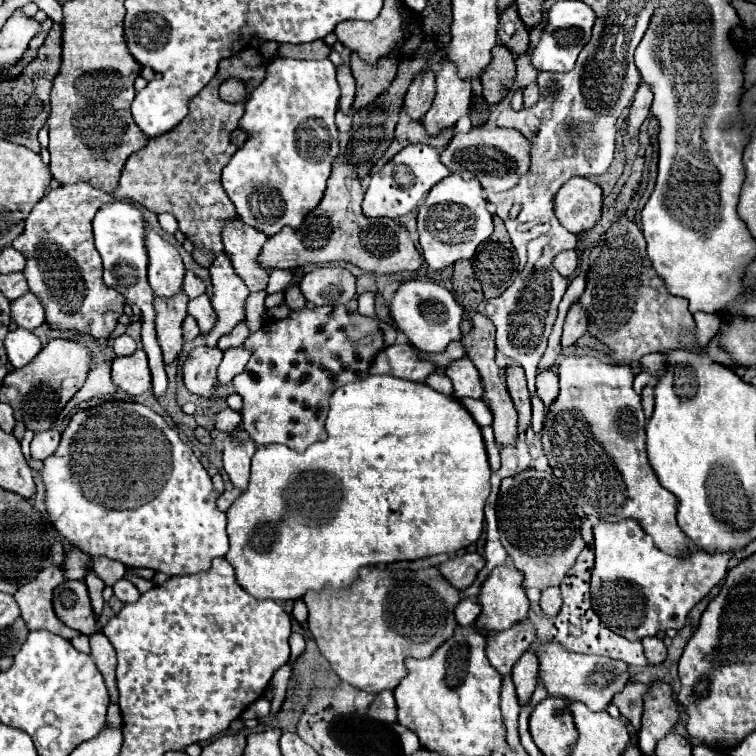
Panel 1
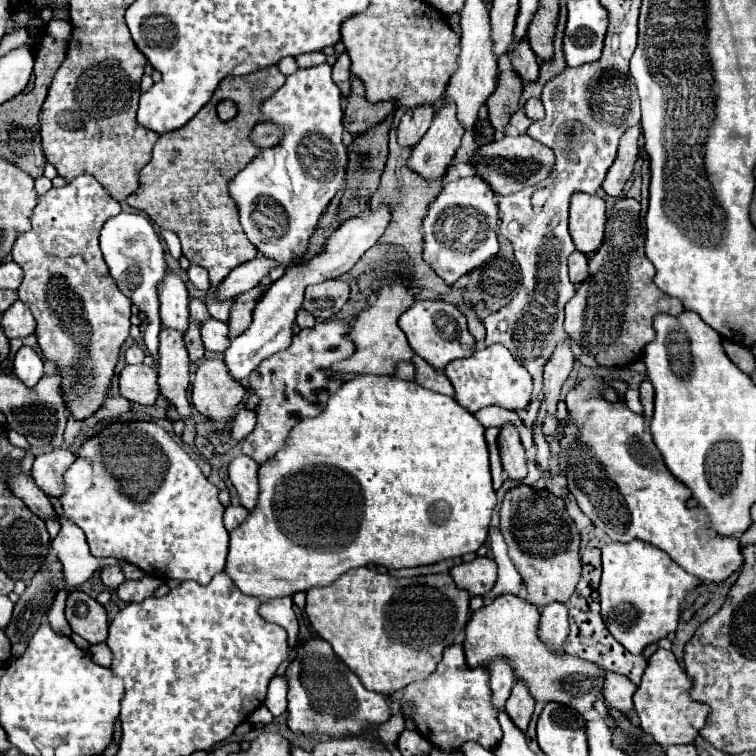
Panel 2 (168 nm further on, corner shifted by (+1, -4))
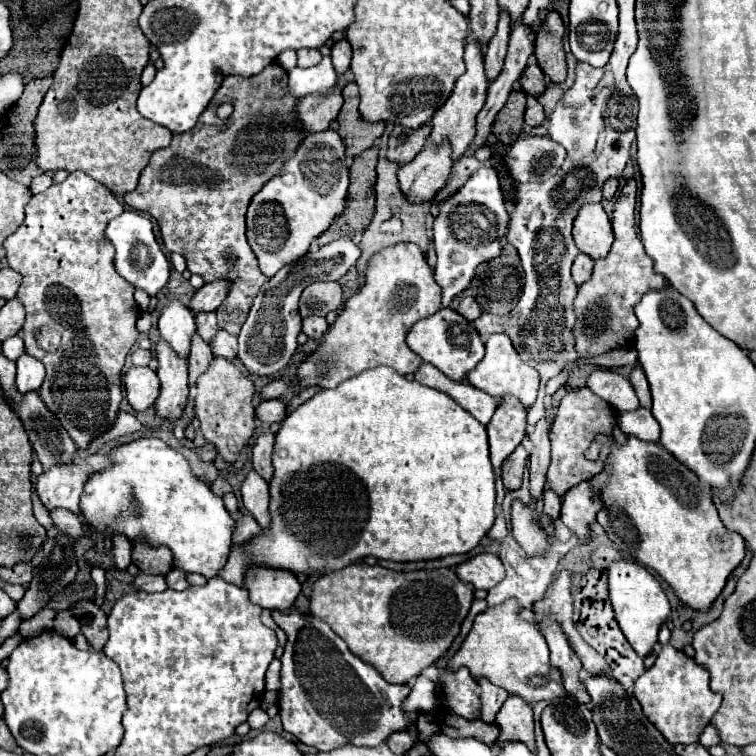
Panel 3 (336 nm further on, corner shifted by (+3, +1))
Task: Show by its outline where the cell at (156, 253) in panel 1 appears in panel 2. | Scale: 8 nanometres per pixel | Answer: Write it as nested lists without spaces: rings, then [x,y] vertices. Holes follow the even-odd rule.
[[[167,271],[159,285],[159,301],[163,327],[185,333],[189,327],[189,295],[185,283],[173,271]]]

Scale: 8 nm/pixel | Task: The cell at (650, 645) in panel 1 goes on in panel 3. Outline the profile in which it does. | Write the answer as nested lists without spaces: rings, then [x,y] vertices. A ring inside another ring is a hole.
[[[665,644],[657,654],[655,664],[635,682],[633,696],[639,700],[649,722],[671,742],[671,744],[693,744],[699,740],[703,728],[711,722],[717,708],[721,706],[721,694],[709,690],[709,674],[697,666],[693,658]]]

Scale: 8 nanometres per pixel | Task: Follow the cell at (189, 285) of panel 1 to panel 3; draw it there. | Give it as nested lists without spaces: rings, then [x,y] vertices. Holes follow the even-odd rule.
[[[201,312],[201,314],[195,314],[195,324],[197,324],[199,336],[201,336],[205,342],[209,342],[209,340],[213,338],[213,334],[219,330],[215,312]]]

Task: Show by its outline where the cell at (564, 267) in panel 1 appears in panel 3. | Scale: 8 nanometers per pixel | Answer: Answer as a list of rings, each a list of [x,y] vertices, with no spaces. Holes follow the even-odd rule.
[[[579,254],[573,262],[573,268],[571,268],[571,274],[573,274],[573,280],[577,286],[581,286],[583,282],[589,280],[591,272],[593,272],[593,258],[589,258],[587,254]]]

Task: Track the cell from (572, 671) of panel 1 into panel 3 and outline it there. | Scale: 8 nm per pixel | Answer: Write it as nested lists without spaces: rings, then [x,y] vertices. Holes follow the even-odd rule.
[[[505,600],[497,608],[487,608],[477,614],[471,632],[463,640],[457,654],[449,660],[449,668],[469,668],[473,678],[489,678],[493,684],[505,688],[509,694],[521,696],[525,702],[569,696],[563,688],[563,676],[549,664],[549,648],[539,628],[521,618],[521,606],[515,600]]]

